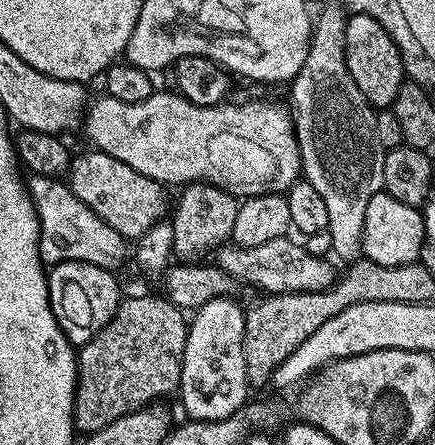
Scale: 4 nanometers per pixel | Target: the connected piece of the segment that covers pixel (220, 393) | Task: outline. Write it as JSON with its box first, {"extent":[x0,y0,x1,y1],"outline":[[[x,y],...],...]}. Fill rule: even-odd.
{"extent":[177,297,251,421],"outline":[[[215,297],[196,309],[190,319],[177,393],[190,420],[223,421],[248,401],[251,385],[244,352],[246,313],[236,302],[232,297]]]}

